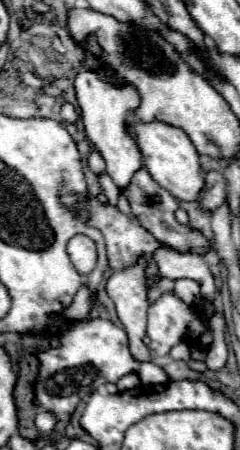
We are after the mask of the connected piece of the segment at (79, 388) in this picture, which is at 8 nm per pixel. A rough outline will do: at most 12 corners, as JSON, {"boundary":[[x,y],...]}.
{"boundary":[[106,318],[76,320],[38,352],[34,402],[62,434],[80,400],[138,372],[126,332]]}

